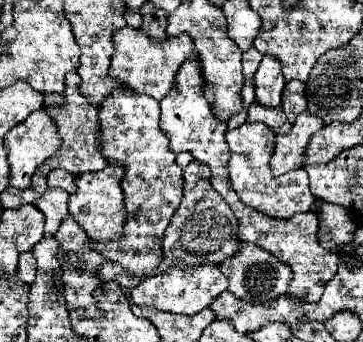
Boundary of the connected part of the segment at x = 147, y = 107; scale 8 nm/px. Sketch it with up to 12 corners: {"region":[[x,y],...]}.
{"region":[[118,88],[102,102],[102,154],[124,166],[130,220],[92,246],[132,278],[164,260],[182,170],[158,100]]}

